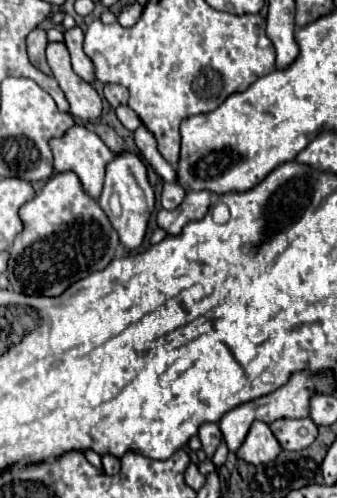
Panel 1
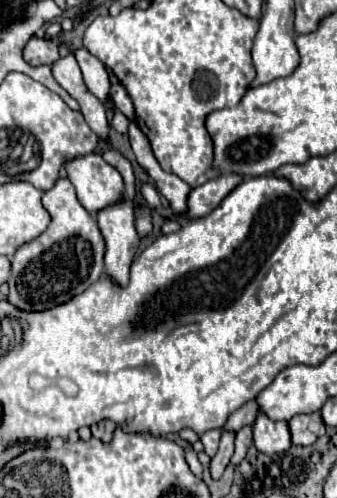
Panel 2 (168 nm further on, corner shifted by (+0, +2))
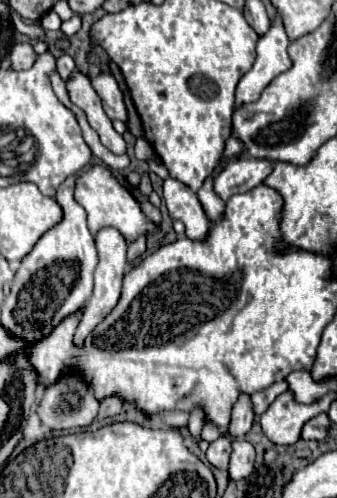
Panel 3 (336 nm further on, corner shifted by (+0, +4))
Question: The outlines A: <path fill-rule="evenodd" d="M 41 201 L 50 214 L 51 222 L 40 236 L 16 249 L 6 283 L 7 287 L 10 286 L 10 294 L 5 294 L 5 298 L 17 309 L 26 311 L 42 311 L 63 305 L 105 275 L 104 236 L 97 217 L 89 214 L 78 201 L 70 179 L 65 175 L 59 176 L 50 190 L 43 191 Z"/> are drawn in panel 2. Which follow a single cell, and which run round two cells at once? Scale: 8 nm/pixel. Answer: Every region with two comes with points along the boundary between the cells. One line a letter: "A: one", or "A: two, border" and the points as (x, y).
A: one

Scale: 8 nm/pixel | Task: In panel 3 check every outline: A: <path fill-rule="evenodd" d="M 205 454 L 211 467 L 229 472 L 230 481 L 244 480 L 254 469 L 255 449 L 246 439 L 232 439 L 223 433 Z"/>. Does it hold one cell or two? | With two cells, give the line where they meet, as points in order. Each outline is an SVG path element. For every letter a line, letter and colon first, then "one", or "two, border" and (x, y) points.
A: two, border (232, 439), (230, 455), (227, 470)

